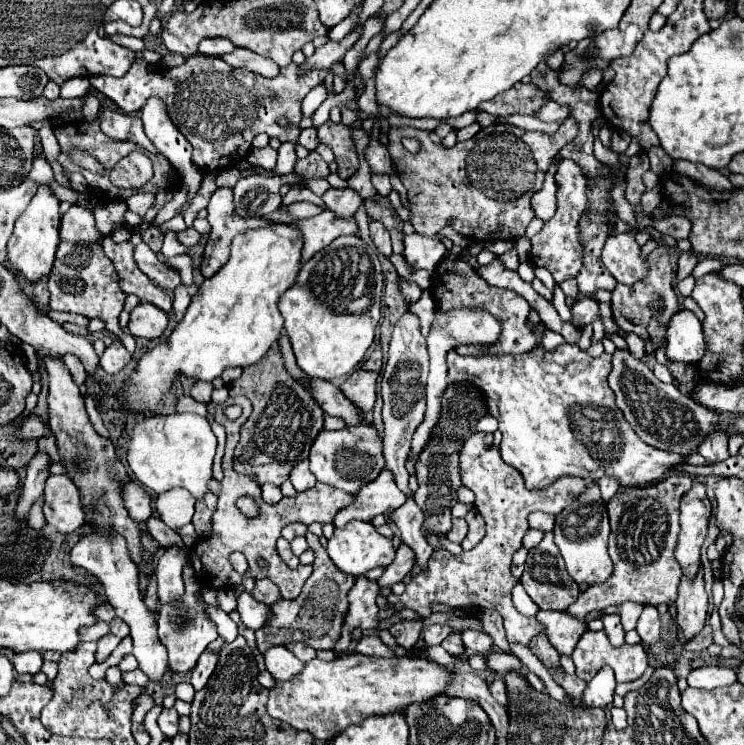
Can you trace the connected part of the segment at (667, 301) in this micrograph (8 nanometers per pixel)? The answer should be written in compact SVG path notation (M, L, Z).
M659 245L649 257L649 273L637 281L637 285L621 285L617 283L611 299L611 309L615 323L619 329L625 333L635 333L641 339L645 339L645 351L653 353L657 347L665 343L665 329L675 311L681 309L677 295L673 291L673 271L671 271L671 259L669 259L669 249L665 245Z

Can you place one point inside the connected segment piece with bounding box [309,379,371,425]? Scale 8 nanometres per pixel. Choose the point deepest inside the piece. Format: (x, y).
(332, 401)

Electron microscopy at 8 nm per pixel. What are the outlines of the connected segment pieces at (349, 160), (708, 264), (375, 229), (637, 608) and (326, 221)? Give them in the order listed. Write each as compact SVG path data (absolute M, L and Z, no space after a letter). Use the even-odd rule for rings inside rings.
M327 121L317 129L319 141L325 143L335 153L335 161L339 165L337 173L341 179L351 177L359 167L359 155L357 155L351 131L353 131L353 125L333 123L333 121Z
M701 257L701 259L699 259L699 263L697 263L697 265L695 265L695 269L693 269L693 277L697 279L697 277L703 277L703 275L707 275L707 273L715 273L715 271L719 271L723 265L727 265L727 261Z
M371 221L371 239L375 243L375 247L389 257L391 255L391 241L389 241L389 233L385 231L385 227L379 221Z
M629 601L629 603L617 605L617 609L619 609L619 617L621 617L621 623L623 623L623 629L625 629L625 631L635 629L635 623L637 623L637 619L639 619L639 615L641 615L643 605Z
M321 211L315 217L309 219L297 219L291 221L301 237L303 237L303 251L301 251L301 263L307 263L317 251L327 247L331 241L335 241L341 235L355 235L357 225L353 219L337 219L331 211Z

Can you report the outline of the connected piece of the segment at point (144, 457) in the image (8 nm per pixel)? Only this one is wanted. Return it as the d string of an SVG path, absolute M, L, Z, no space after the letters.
M173 413L173 415L155 415L149 419L143 419L135 425L133 429L133 437L129 443L129 453L127 453L127 461L129 467L133 469L135 477L139 479L141 485L145 485L147 489L151 489L153 493L161 495L169 489L175 487L183 487L187 489L195 499L201 499L209 489L207 483L213 479L213 457L215 457L215 449L217 449L217 437L213 435L209 421L201 415L195 413Z

